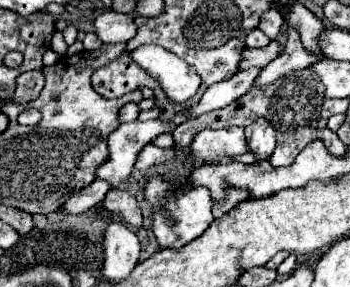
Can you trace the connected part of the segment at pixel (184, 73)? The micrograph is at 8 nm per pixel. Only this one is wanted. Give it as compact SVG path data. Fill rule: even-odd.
M143 45L135 49L131 57L145 71L149 71L151 77L157 77L165 93L177 103L189 101L201 85L201 79L195 73L195 67L183 63L183 59L179 59L177 55L171 55L159 45Z

